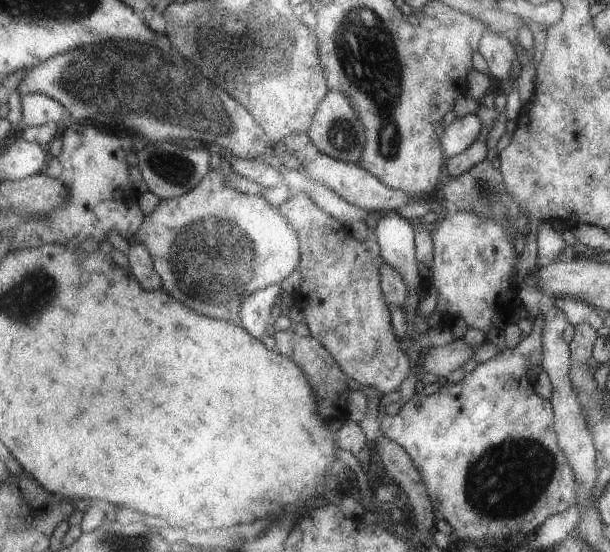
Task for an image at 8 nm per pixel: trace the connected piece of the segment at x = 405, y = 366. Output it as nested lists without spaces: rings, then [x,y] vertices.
[[[307,193],[292,196],[281,209],[297,229],[301,239],[303,256],[298,270],[303,273],[305,280],[298,288],[298,293],[311,335],[319,339],[334,354],[346,373],[361,385],[379,389],[386,395],[399,391],[402,383],[412,373],[412,361],[402,349],[392,325],[392,311],[383,285],[383,269],[387,259],[381,243],[374,237],[362,242],[354,235],[340,233],[336,249],[336,218],[324,211]]]

